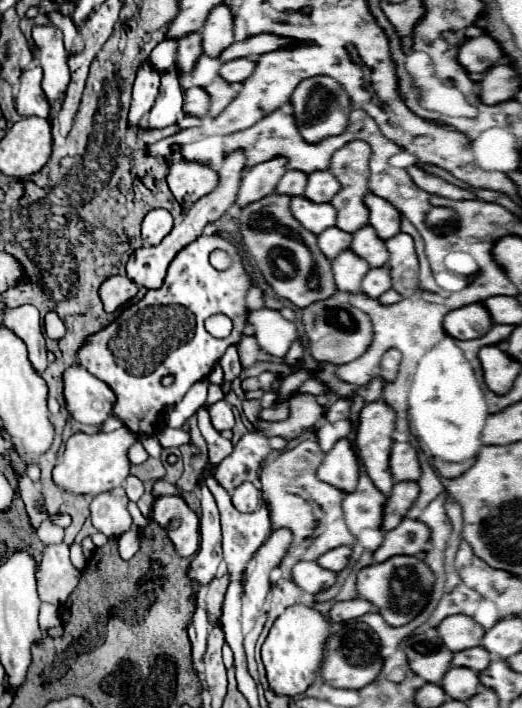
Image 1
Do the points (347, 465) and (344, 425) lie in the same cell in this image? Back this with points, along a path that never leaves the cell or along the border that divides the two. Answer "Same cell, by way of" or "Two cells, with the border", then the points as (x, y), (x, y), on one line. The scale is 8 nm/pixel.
Two cells, with the border (325, 453), (329, 452), (336, 445), (336, 442), (338, 442), (338, 440), (341, 440), (342, 438), (347, 438)

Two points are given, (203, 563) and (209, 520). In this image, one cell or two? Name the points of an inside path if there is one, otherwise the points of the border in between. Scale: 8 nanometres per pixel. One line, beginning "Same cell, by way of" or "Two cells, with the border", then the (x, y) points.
Same cell, by way of (207, 542)

